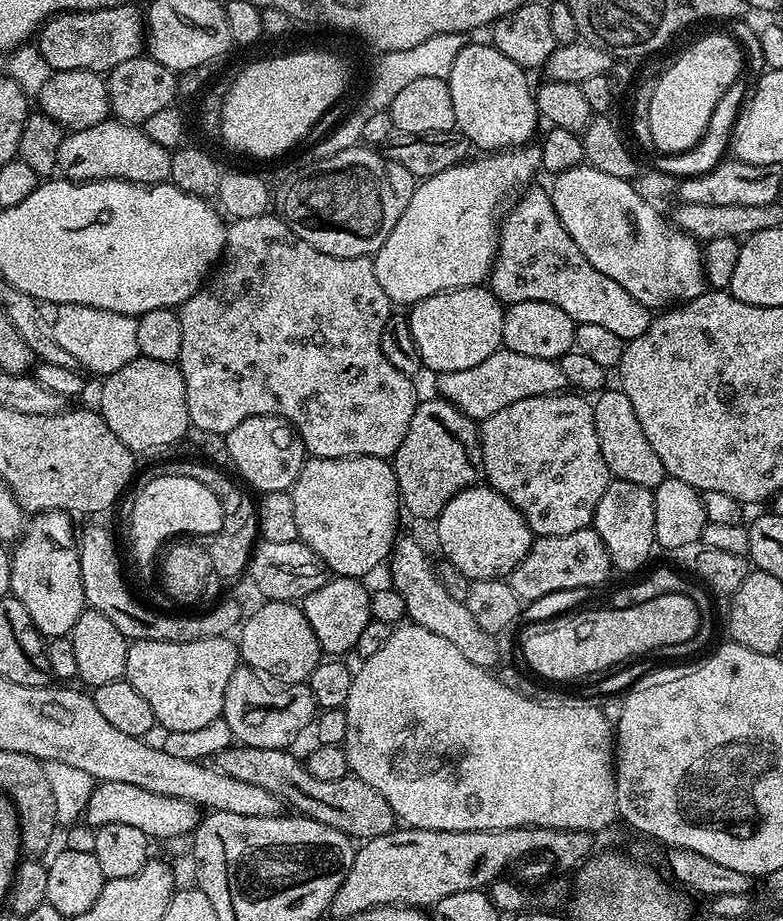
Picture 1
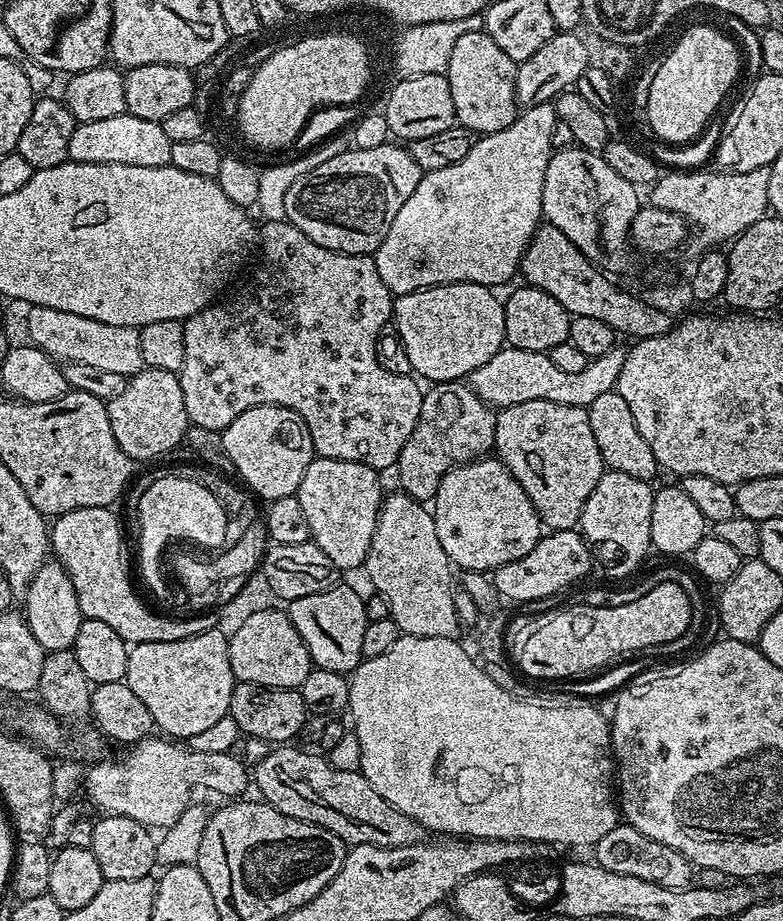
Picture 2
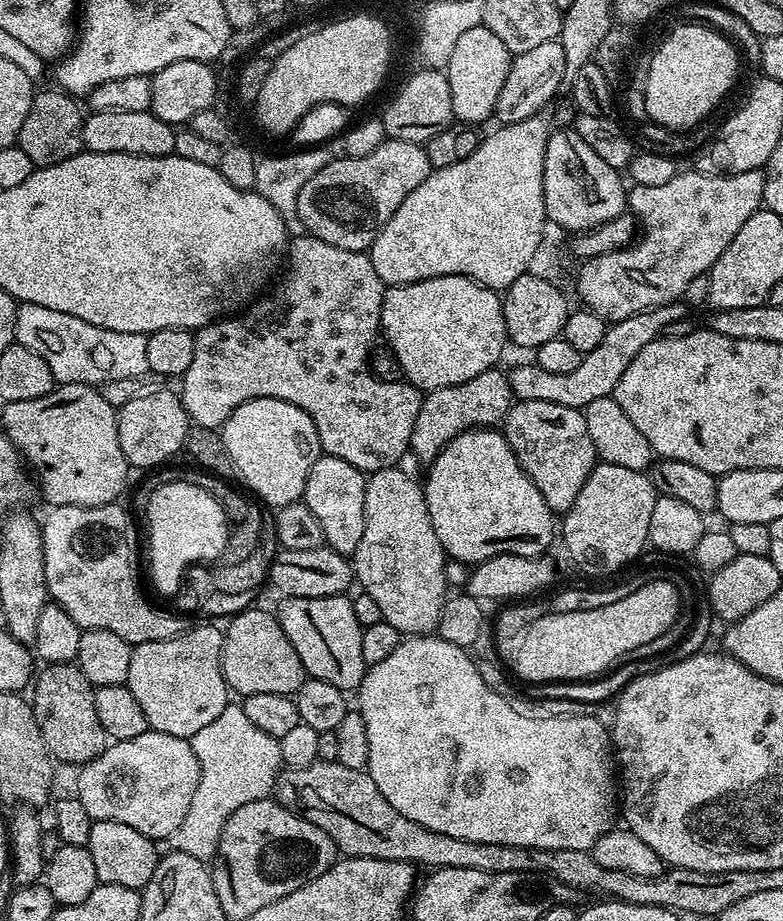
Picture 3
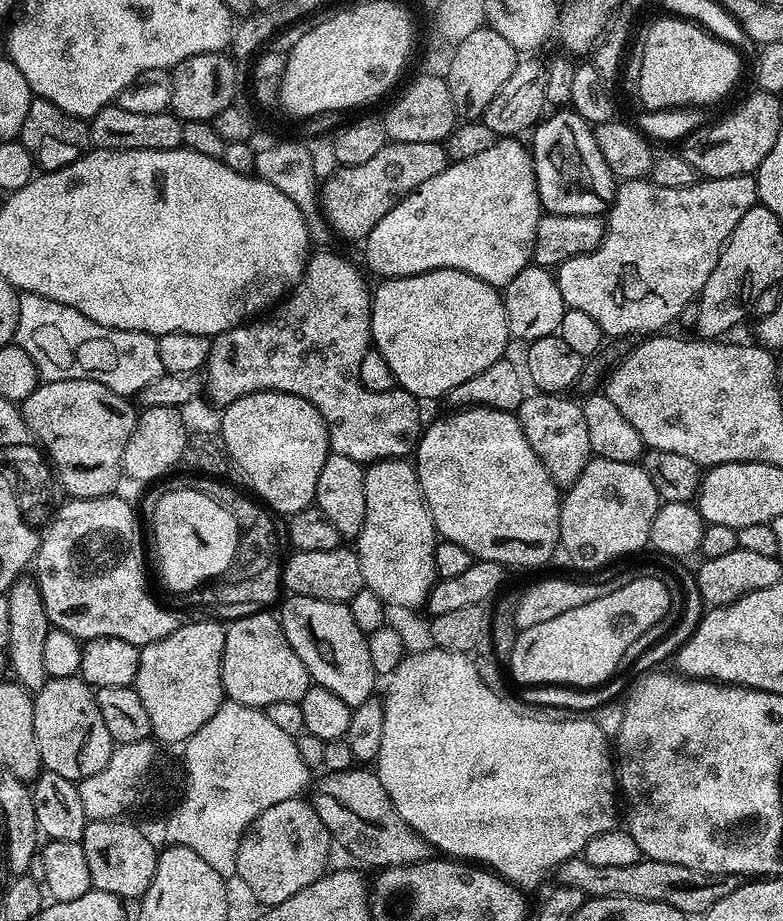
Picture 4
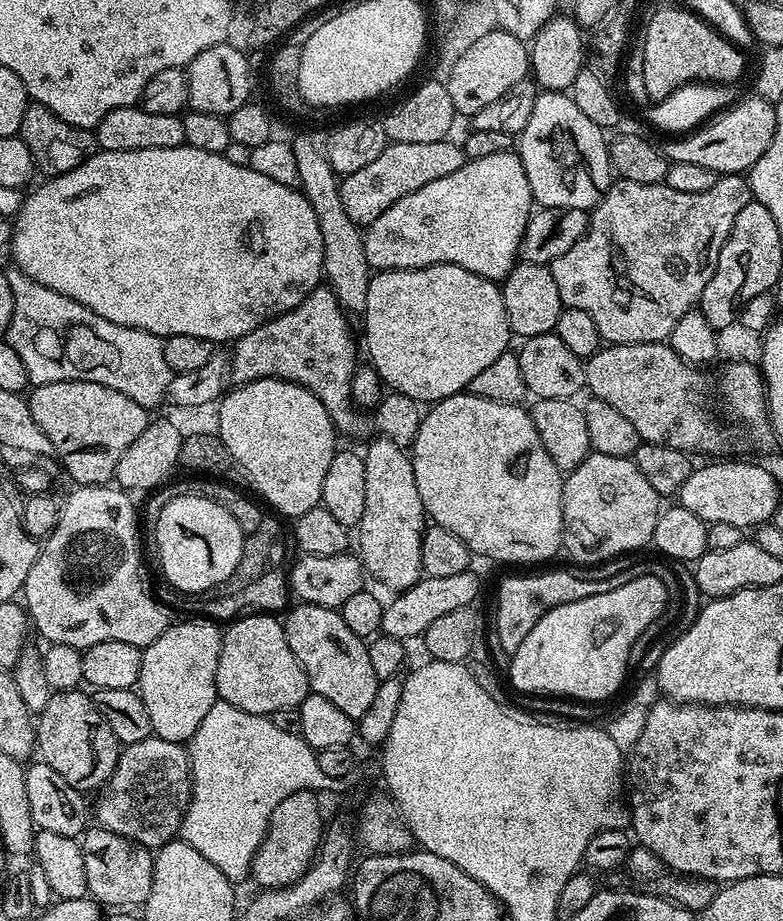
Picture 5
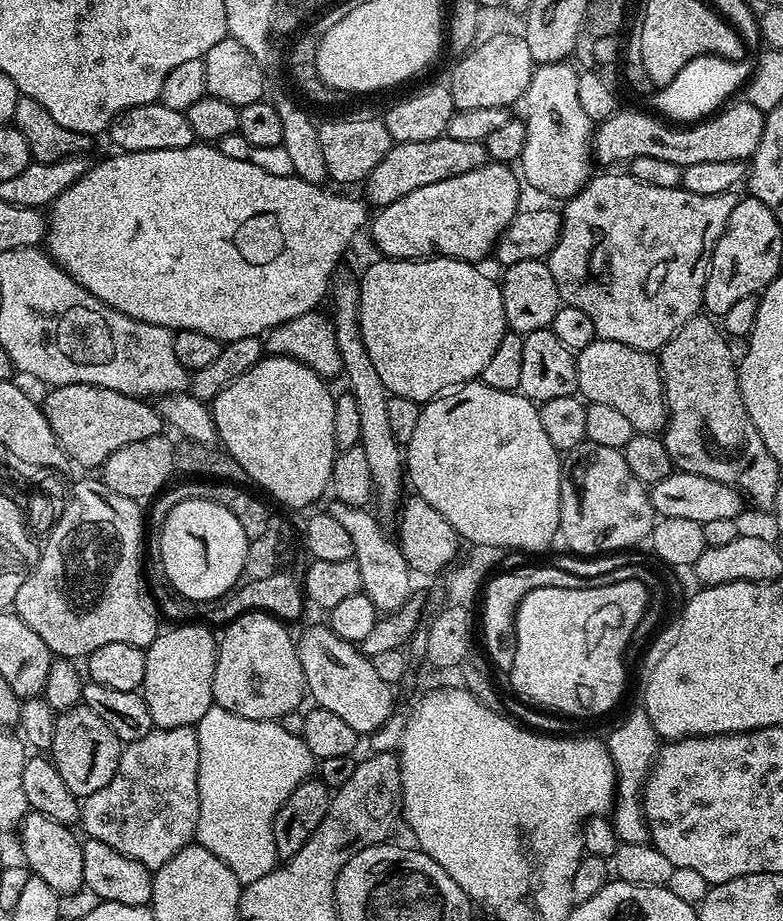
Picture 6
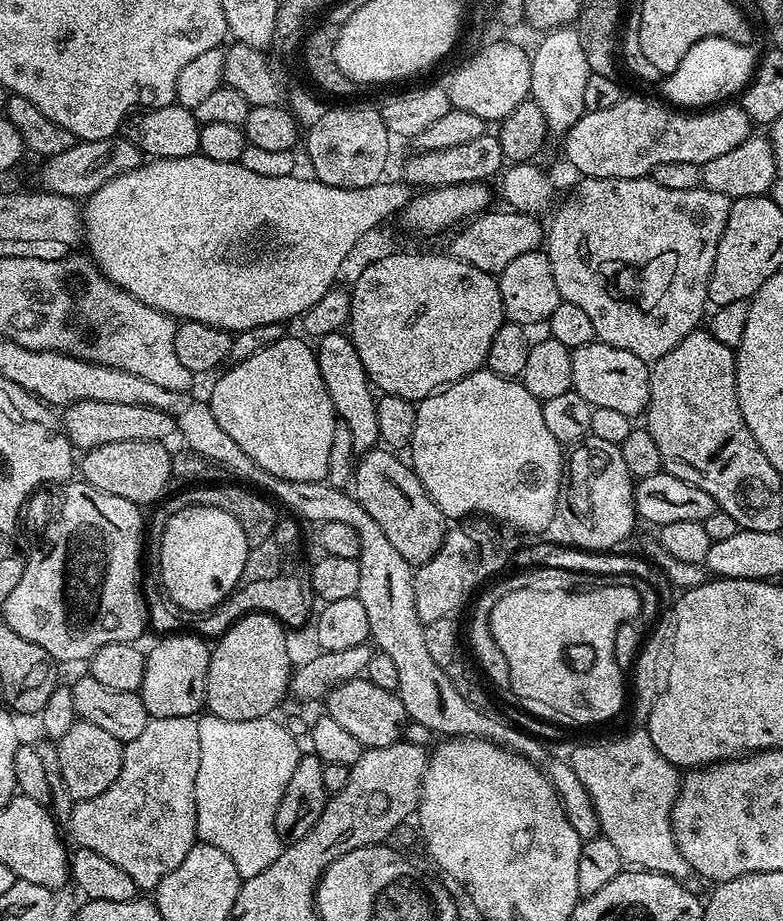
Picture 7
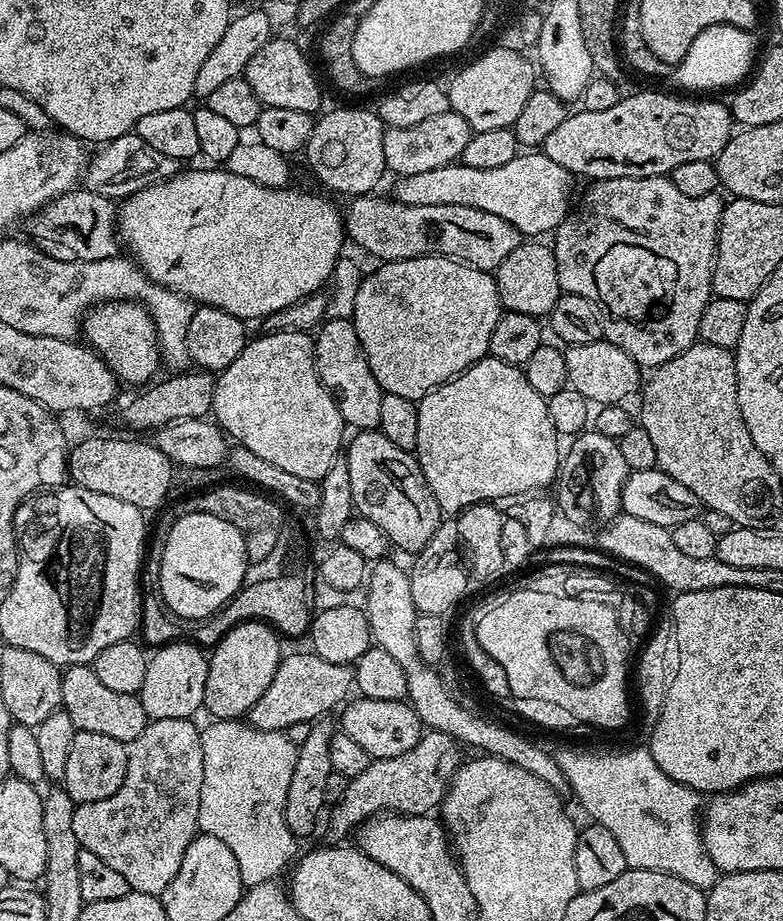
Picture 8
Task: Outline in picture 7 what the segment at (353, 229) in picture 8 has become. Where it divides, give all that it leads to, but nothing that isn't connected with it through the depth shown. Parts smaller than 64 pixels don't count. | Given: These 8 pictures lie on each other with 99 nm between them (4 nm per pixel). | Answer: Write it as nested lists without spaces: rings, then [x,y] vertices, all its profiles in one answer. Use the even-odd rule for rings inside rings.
[[[485,210],[472,217],[463,226],[457,227],[451,233],[452,241],[449,242],[447,251],[457,260],[466,262],[483,272],[499,274],[503,268],[514,258],[522,254],[530,254],[537,251],[545,243],[546,228],[539,224],[535,215],[515,210],[503,210],[504,212],[492,212]]]

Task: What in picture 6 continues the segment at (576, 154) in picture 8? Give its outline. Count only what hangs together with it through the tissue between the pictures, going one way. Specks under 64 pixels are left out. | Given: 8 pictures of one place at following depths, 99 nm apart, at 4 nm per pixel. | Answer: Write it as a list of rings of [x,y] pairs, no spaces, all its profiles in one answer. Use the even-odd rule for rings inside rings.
[[[746,98],[737,99],[719,112],[687,126],[673,126],[659,115],[648,112],[618,110],[610,118],[599,121],[594,132],[595,159],[599,163],[601,160],[608,164],[604,166],[616,166],[612,164],[619,160],[630,162],[635,156],[662,158],[665,162],[674,162],[683,169],[694,162],[751,161],[758,150],[758,142],[762,142],[765,113],[760,112],[758,106],[754,106]]]

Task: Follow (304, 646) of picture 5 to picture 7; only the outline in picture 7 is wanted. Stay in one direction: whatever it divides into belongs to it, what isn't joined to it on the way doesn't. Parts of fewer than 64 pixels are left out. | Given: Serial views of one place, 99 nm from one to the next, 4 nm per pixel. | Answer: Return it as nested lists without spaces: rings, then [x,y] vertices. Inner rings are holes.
[[[366,678],[342,682],[328,693],[327,704],[327,716],[334,718],[334,722],[339,722],[353,738],[358,738],[358,742],[362,742],[365,748],[390,746],[405,739],[404,724],[409,723],[409,718],[399,695],[390,690],[382,690],[382,686],[374,686],[374,682]]]

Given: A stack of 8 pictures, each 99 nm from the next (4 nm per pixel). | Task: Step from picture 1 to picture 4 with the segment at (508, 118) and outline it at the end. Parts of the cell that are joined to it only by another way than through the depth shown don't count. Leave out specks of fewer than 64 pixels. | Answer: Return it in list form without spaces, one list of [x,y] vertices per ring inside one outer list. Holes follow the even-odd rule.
[[[485,26],[474,30],[474,34],[462,38],[462,42],[454,50],[453,61],[447,76],[450,98],[454,102],[457,117],[468,122],[479,121],[484,115],[486,106],[490,106],[490,102],[494,102],[494,94],[498,94],[498,90],[502,90],[502,86],[506,86],[506,78],[510,78],[510,74],[514,74],[517,63],[516,48],[510,46],[510,42],[506,42],[506,38],[502,38],[502,34],[498,34],[493,28]]]

